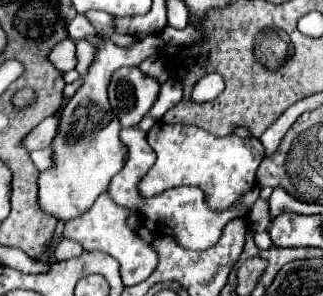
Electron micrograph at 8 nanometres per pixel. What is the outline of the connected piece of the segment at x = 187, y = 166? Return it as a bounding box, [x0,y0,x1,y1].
[137,122,265,212]

